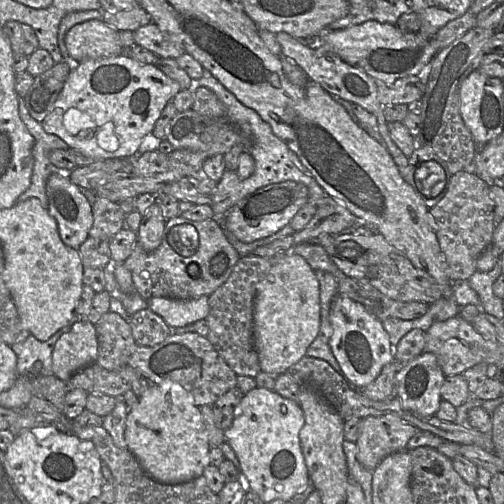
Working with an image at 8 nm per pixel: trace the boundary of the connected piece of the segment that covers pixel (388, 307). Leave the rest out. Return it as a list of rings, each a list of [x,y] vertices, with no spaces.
[[[351,277],[337,281],[337,294],[344,295],[362,304],[366,310],[380,321],[387,318],[413,320],[422,317],[429,304],[421,301],[400,302],[393,300],[375,287]]]

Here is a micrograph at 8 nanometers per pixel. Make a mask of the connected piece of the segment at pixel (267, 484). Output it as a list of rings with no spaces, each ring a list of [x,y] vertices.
[[[256,387],[244,394],[235,408],[232,424],[224,431],[225,442],[228,442],[235,452],[240,472],[247,478],[250,489],[263,501],[275,499],[289,501],[306,489],[309,474],[299,438],[303,425],[304,415],[299,403],[282,397],[274,390]]]

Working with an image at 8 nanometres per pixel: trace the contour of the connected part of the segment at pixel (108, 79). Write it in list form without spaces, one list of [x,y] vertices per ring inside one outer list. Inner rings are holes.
[[[127,55],[86,59],[73,68],[53,110],[41,122],[47,133],[60,137],[73,149],[94,159],[134,159],[143,138],[153,131],[166,104],[181,90],[180,84],[165,75],[154,64],[143,64]]]

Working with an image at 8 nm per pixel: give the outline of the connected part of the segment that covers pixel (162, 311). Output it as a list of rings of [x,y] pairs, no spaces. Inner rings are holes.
[[[205,295],[194,299],[153,297],[146,302],[147,307],[159,315],[170,327],[193,324],[205,319],[208,314],[208,296]]]

